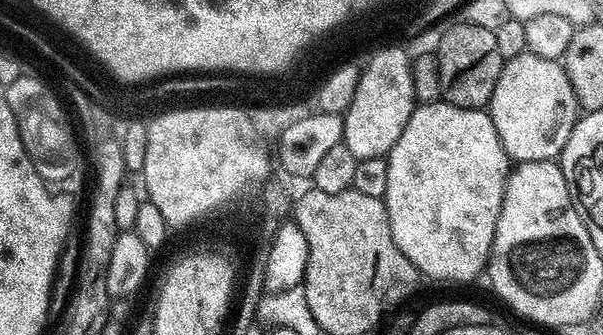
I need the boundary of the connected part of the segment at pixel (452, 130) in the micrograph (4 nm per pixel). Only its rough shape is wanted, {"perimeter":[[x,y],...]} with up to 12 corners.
{"perimeter":[[415,106],[386,164],[425,278],[490,262],[512,160],[485,110]]}

